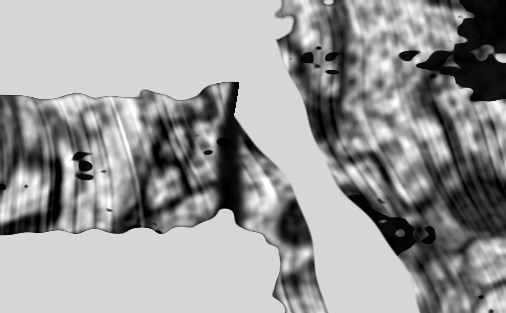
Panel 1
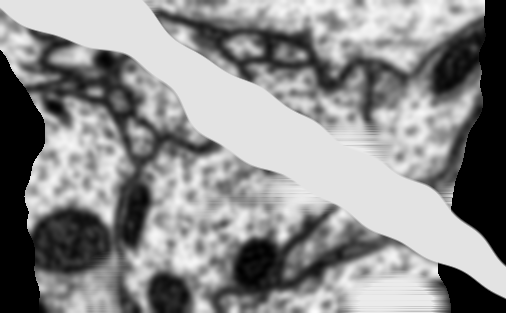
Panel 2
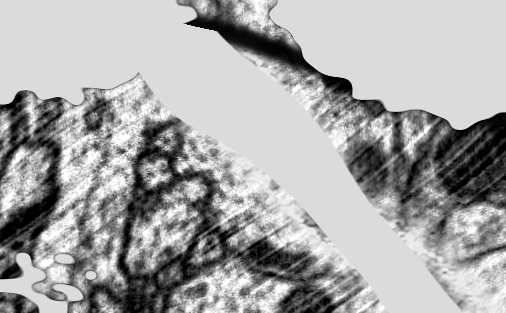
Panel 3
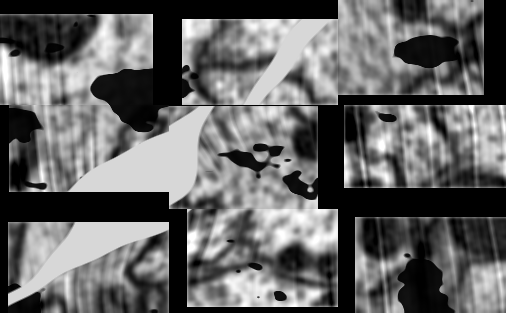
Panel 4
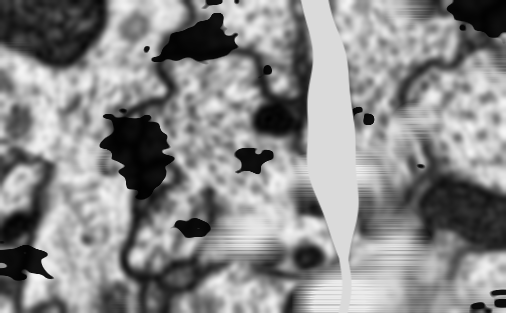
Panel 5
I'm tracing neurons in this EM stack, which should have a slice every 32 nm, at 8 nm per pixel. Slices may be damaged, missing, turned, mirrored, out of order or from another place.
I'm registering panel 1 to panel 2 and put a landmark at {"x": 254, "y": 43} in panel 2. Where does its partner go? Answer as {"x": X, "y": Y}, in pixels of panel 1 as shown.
{"x": 161, "y": 177}

